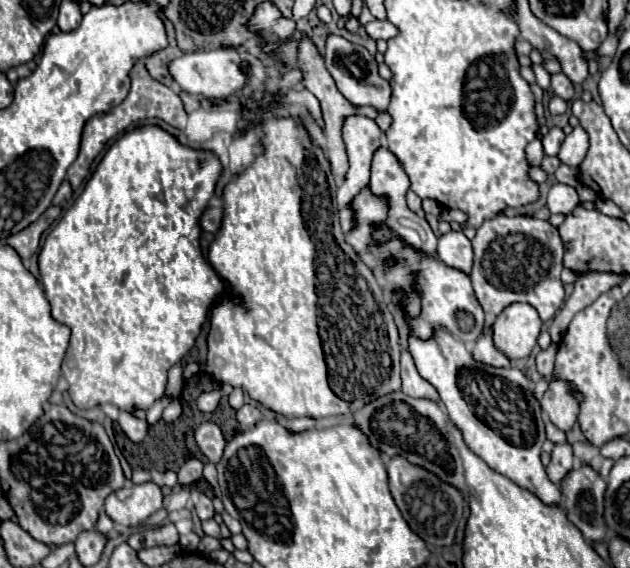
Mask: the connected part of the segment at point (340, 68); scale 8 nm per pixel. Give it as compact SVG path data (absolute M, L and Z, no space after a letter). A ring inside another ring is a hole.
M329 36L325 48L325 66L333 76L339 92L353 104L353 106L371 106L377 112L385 112L391 98L391 84L379 76L375 58L357 44L347 42L341 36Z

